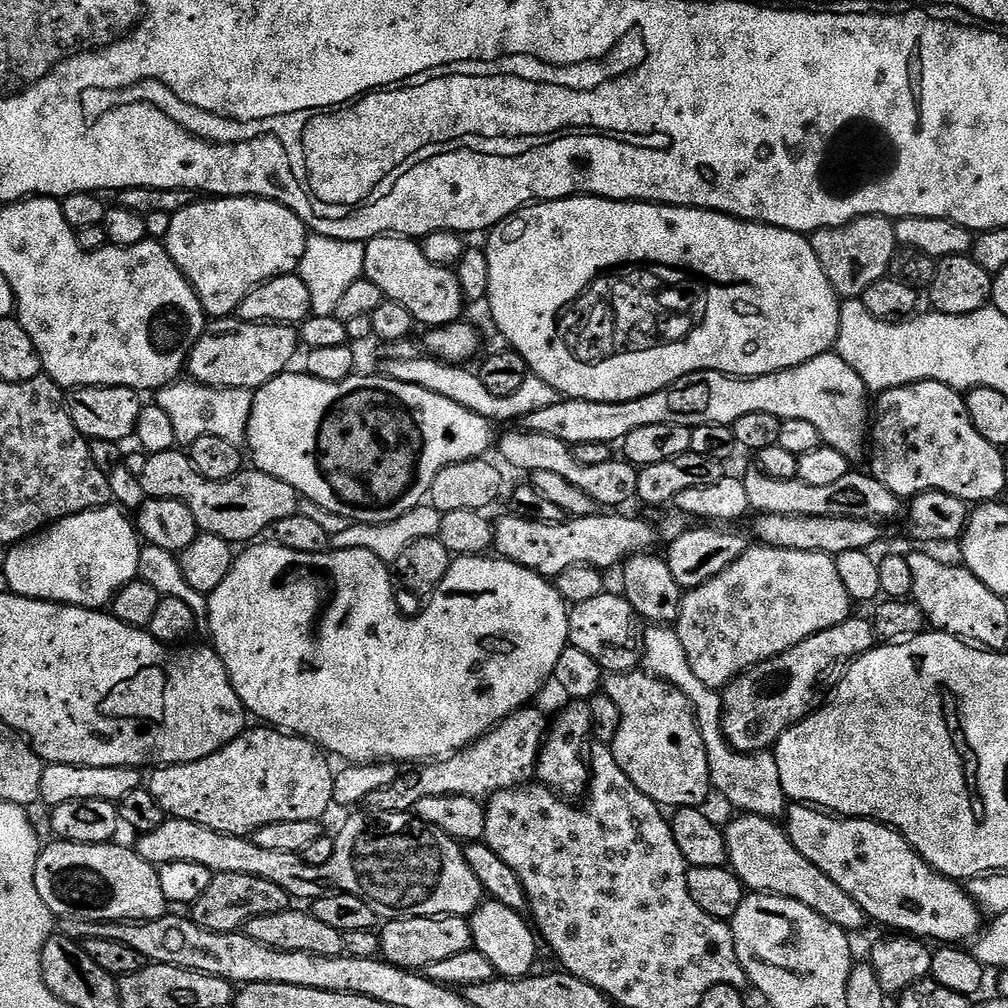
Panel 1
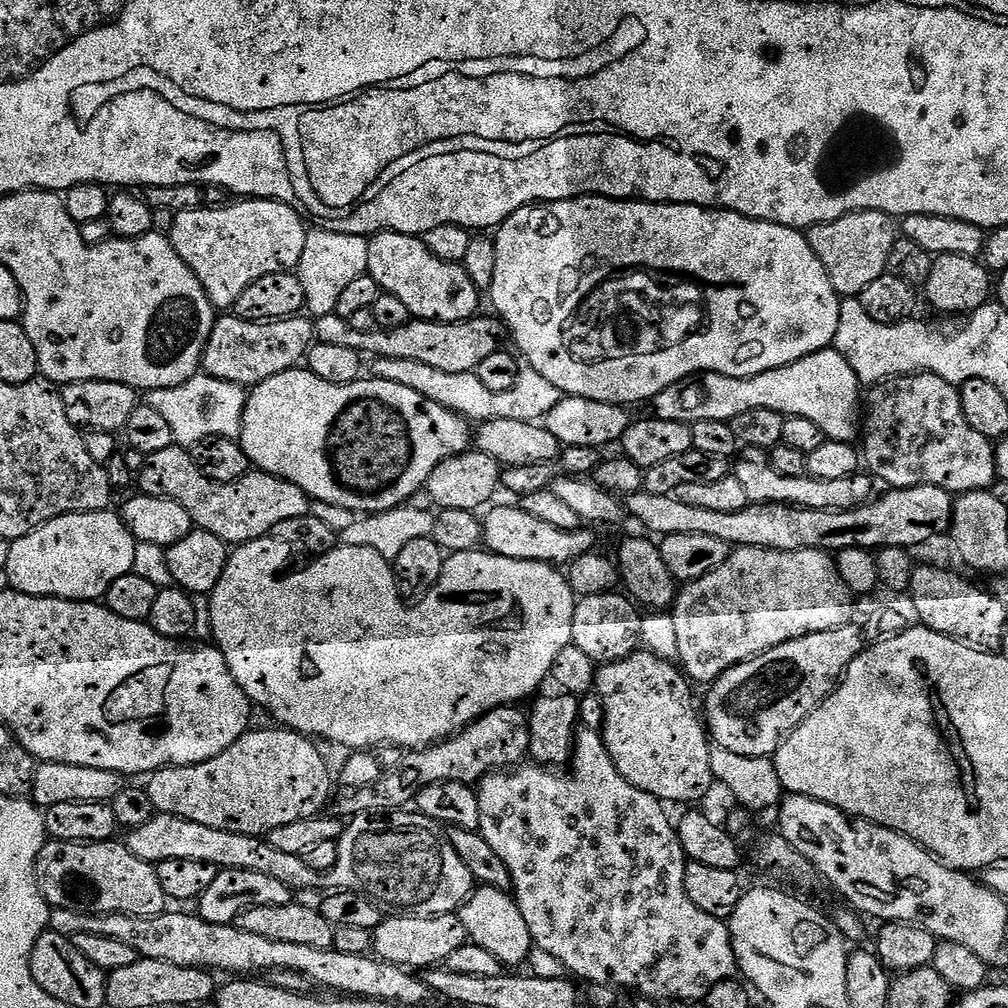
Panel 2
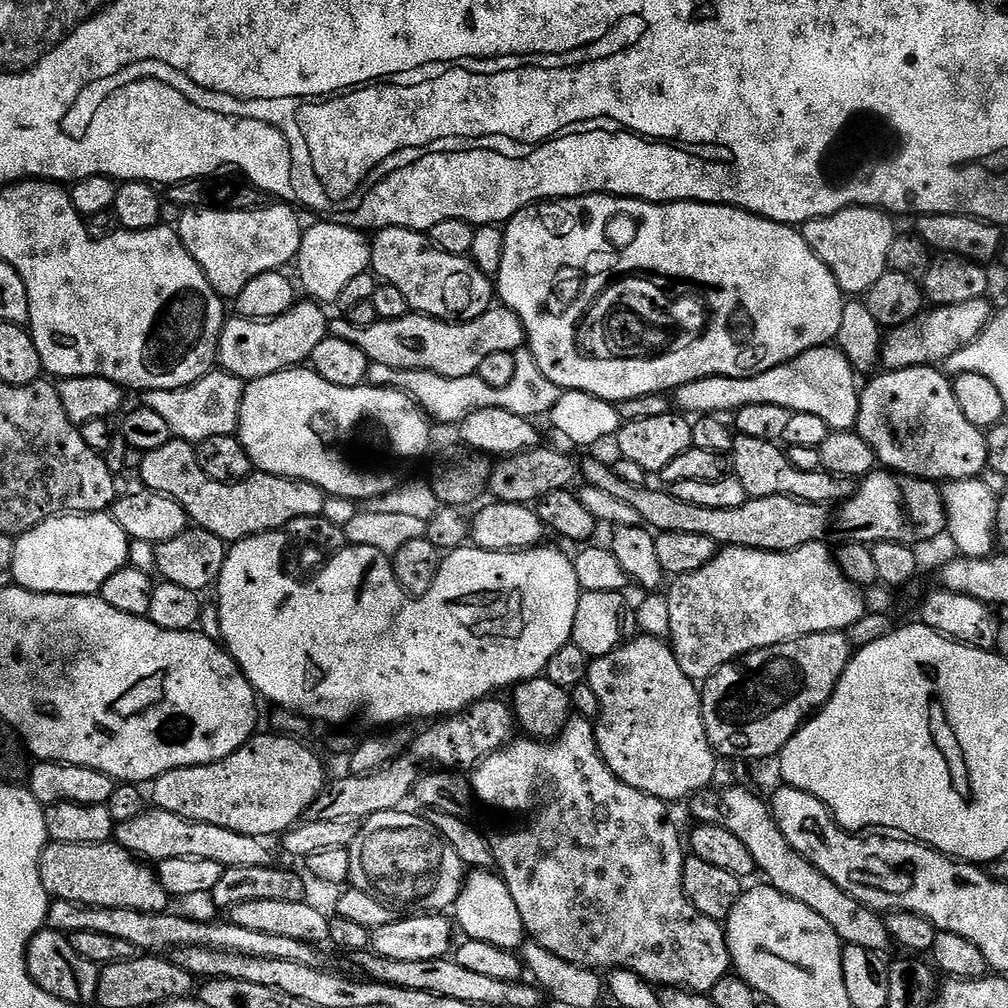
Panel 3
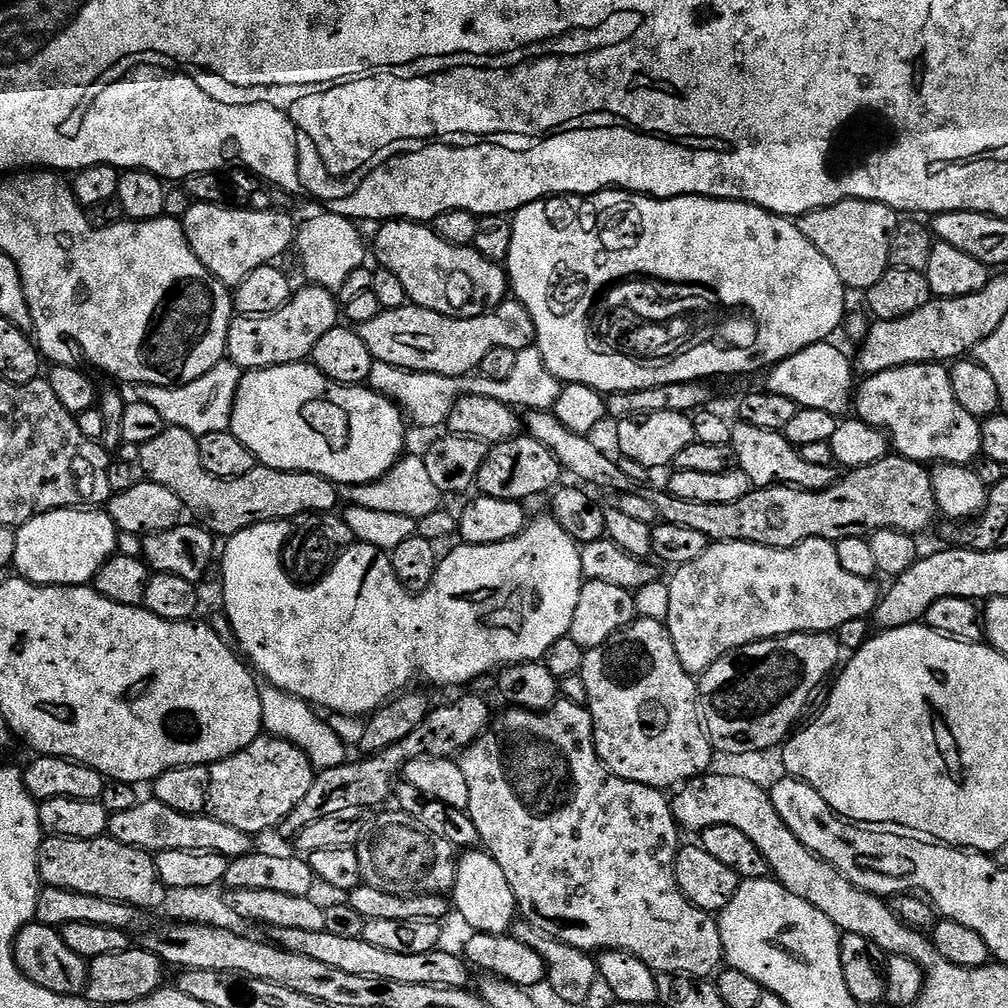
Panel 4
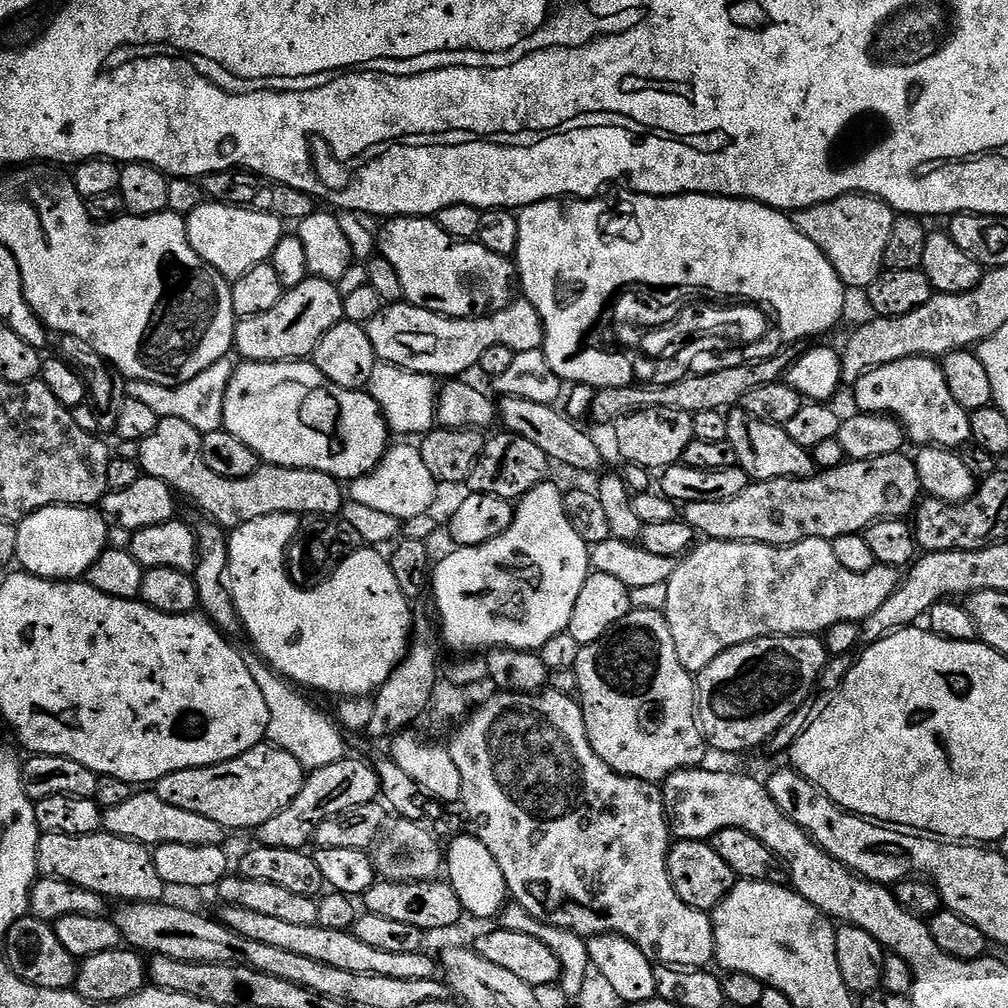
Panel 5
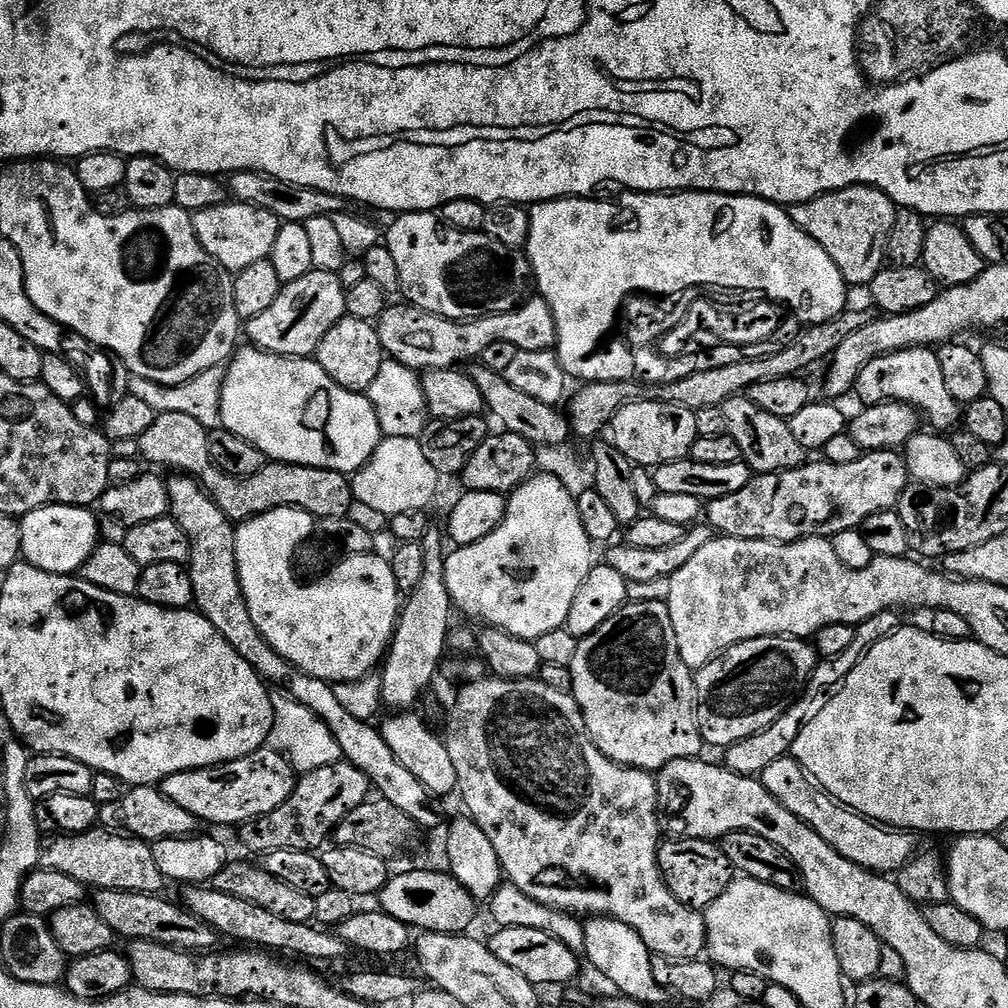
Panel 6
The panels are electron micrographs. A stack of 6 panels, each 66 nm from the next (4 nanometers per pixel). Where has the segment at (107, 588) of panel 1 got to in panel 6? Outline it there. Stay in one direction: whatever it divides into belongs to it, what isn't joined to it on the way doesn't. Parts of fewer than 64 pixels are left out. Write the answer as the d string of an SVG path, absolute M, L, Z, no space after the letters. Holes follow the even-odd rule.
M51 504L19 517L22 530L21 557L38 570L46 570L50 574L70 576L79 573L101 539L98 516L92 511L91 507Z

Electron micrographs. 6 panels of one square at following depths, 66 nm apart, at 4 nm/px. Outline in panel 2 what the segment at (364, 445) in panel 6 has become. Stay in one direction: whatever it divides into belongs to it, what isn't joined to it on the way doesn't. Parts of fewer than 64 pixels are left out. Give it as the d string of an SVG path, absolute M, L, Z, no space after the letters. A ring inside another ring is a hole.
M297 366L291 368L289 372L274 374L274 378L266 378L266 382L255 385L248 392L244 421L238 439L240 445L246 450L246 458L253 469L294 482L294 486L307 492L312 500L330 502L332 506L342 506L357 514L371 514L394 510L401 504L409 503L413 496L423 493L430 474L434 474L434 466L438 466L438 462L469 451L474 440L474 432L471 427L469 429L468 427L470 424L465 417L438 406L438 402L430 402L430 398L418 394L418 390L410 390L410 386L402 386L398 382L375 378L361 378L353 384L331 384L330 382L322 382L322 378L318 378L313 372Z

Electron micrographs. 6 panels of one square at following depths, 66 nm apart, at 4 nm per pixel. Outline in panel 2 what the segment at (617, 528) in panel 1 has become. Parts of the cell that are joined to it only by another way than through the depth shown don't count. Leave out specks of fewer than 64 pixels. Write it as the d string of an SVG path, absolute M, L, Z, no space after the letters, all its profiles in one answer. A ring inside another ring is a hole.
M504 504L501 508L496 507L489 507L483 513L482 544L487 551L498 554L502 558L518 558L553 566L564 566L574 558L591 552L597 547L595 538L587 532L588 530L578 532L558 530L540 521L539 518L534 518L534 514L526 514L526 510L518 506L512 505L511 508L510 505Z

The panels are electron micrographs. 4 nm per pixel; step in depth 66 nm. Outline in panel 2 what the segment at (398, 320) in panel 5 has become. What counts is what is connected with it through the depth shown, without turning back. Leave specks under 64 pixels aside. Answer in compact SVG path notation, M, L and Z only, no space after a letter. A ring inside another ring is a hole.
M328 310L315 317L314 336L321 344L350 346L355 352L361 354L368 354L368 351L372 351L376 358L383 358L388 362L409 360L433 372L462 374L463 372L475 372L478 365L489 354L494 354L501 347L501 321L496 318L491 319L487 320L484 314L457 324L439 324L433 320L413 319L397 328L363 332L354 330L348 325L347 320L336 315L335 311Z

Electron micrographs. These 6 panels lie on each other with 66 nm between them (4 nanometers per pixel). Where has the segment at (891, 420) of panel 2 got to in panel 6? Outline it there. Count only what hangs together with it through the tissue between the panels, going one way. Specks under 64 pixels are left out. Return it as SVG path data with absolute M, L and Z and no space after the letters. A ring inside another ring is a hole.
M931 347L907 348L874 358L874 362L870 362L870 366L858 374L854 396L864 406L884 404L888 400L909 404L927 423L929 420L933 424L931 427L936 430L955 429L962 420L962 405L950 395L950 390L946 390L942 366Z

